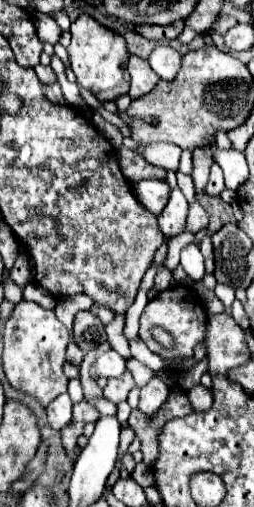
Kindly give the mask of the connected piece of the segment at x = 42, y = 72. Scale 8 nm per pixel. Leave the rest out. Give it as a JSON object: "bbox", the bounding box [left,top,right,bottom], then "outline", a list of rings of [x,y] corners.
{"bbox":[35,66,57,84],"outline":[[[35,66],[35,74],[37,74],[37,78],[43,82],[43,84],[53,84],[53,82],[57,82],[57,76],[55,76],[55,72],[53,72],[53,68],[51,66]]]}

